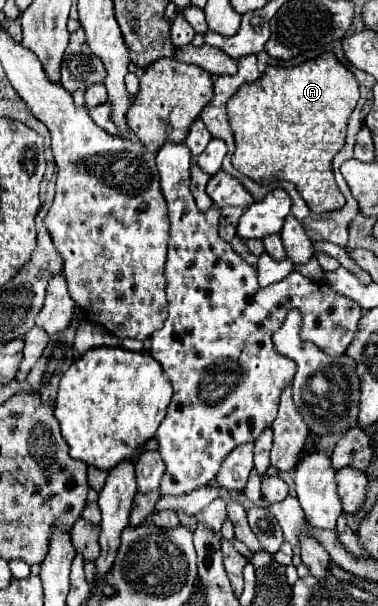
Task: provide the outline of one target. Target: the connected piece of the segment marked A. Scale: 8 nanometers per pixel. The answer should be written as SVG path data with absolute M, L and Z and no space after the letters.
M333 53L289 69L267 67L257 81L243 85L227 103L235 135L233 167L257 183L265 179L293 183L313 213L341 209L345 199L333 179L331 161L345 143L347 119L357 101L357 79Z

